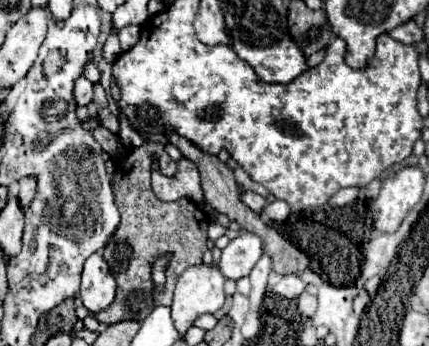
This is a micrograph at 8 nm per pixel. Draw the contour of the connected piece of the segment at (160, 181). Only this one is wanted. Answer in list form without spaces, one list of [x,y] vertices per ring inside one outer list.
[[[181,157],[177,161],[177,173],[173,177],[161,175],[157,163],[153,163],[151,183],[155,195],[161,201],[177,201],[181,197],[187,197],[193,203],[201,203],[203,201],[199,171],[197,171],[195,163],[185,159],[185,157]]]

